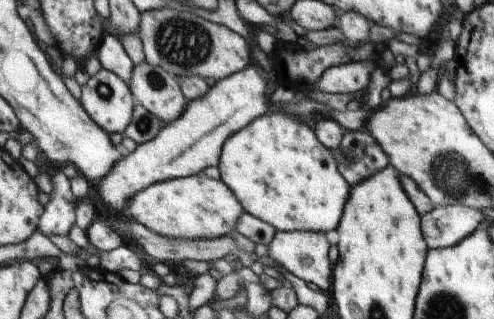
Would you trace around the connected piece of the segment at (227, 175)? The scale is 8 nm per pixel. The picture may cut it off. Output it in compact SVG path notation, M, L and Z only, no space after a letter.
M272 112L255 119L249 128L236 132L221 159L225 185L240 201L243 209L253 217L272 225L276 231L306 231L327 234L339 228L352 187L339 170L333 151L319 139L316 130L287 112Z

